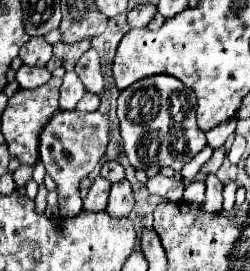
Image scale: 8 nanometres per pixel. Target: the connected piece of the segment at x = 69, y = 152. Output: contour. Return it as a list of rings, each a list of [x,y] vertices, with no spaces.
[[[58,112],[40,134],[40,158],[48,170],[48,174],[58,184],[60,194],[60,216],[70,218],[82,210],[82,198],[78,194],[78,182],[88,176],[98,160],[106,152],[108,144],[108,116],[102,112],[92,112],[92,120],[82,120],[82,112]]]

